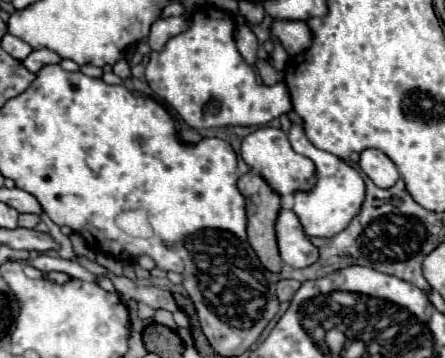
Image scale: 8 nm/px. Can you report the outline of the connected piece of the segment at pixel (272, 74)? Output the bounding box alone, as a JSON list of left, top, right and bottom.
[257,59,283,85]

